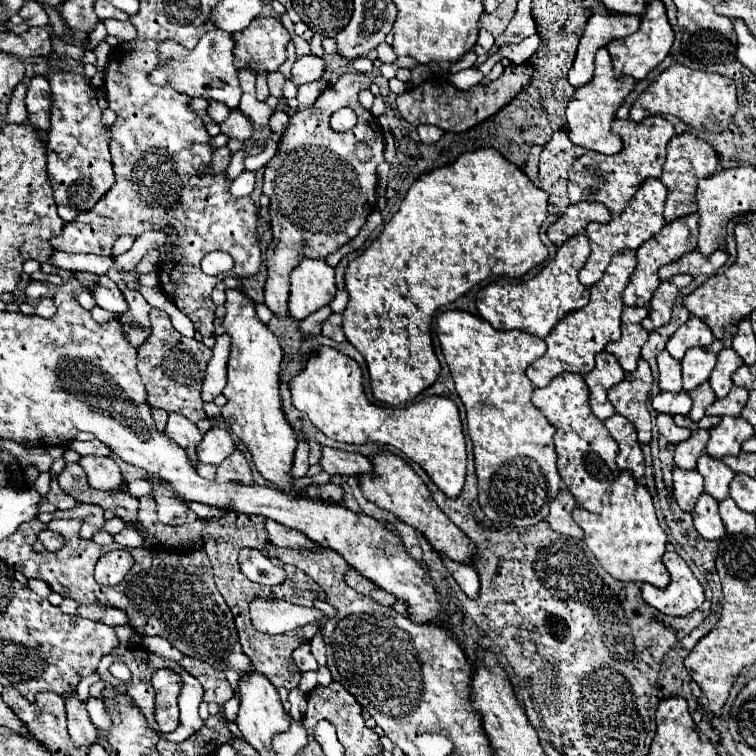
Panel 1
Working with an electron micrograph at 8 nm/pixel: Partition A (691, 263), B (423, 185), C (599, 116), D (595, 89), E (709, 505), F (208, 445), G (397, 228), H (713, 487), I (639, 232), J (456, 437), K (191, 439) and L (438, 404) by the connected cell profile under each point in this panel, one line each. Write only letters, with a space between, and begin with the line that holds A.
A
B G
C D
E
F
H
I
J L
K

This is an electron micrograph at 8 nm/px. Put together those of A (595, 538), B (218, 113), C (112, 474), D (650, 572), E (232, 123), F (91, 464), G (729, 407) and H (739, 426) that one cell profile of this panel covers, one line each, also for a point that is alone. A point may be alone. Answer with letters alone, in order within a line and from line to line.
A D
B
C F
E
G
H

